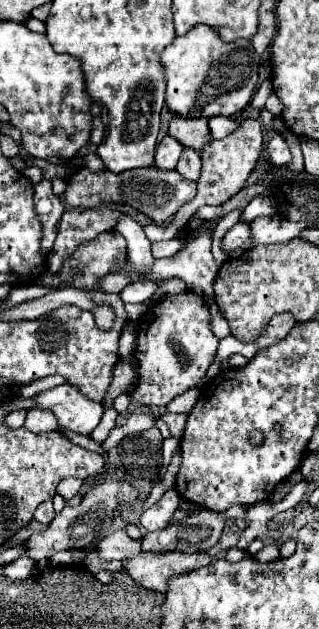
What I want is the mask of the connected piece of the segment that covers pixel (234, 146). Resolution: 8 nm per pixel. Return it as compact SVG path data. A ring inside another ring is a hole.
M245 120L241 124L241 128L235 130L233 134L229 134L227 138L213 140L201 154L203 170L201 170L201 178L197 182L197 196L195 196L195 200L191 200L191 204L185 204L167 226L165 224L161 224L161 226L159 224L143 226L145 236L149 238L149 242L171 240L177 232L183 230L183 226L187 224L189 216L195 214L201 206L205 206L205 204L217 206L217 204L227 202L231 196L235 196L247 184L247 178L249 178L251 170L257 166L257 162L261 158L261 152L263 152L263 130L261 130L261 124L257 120Z

